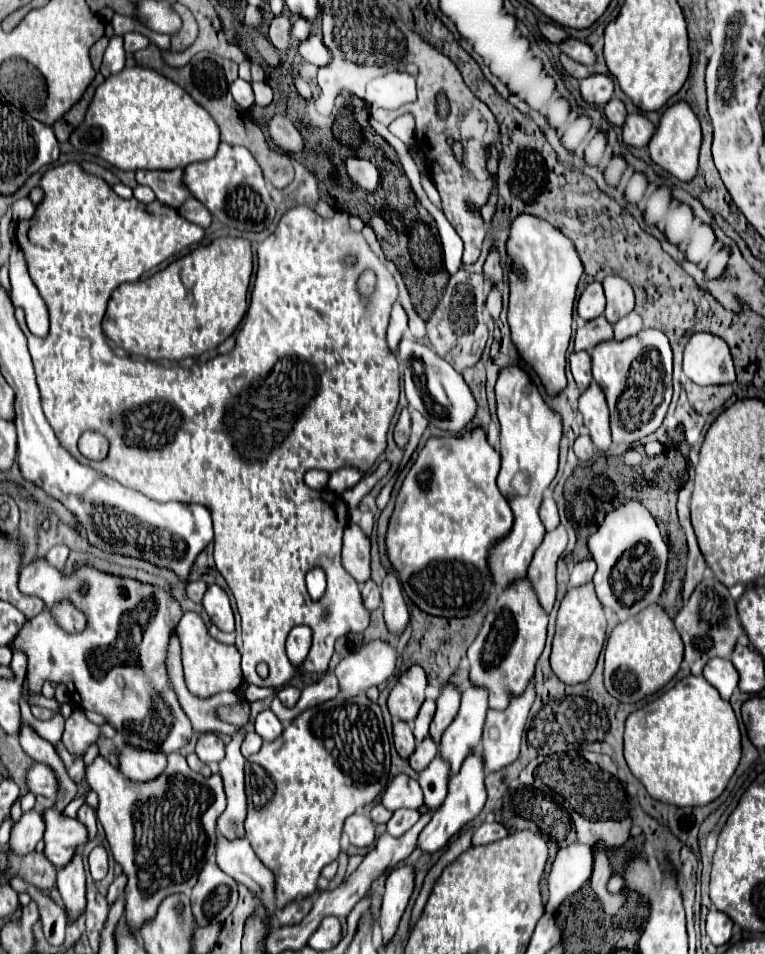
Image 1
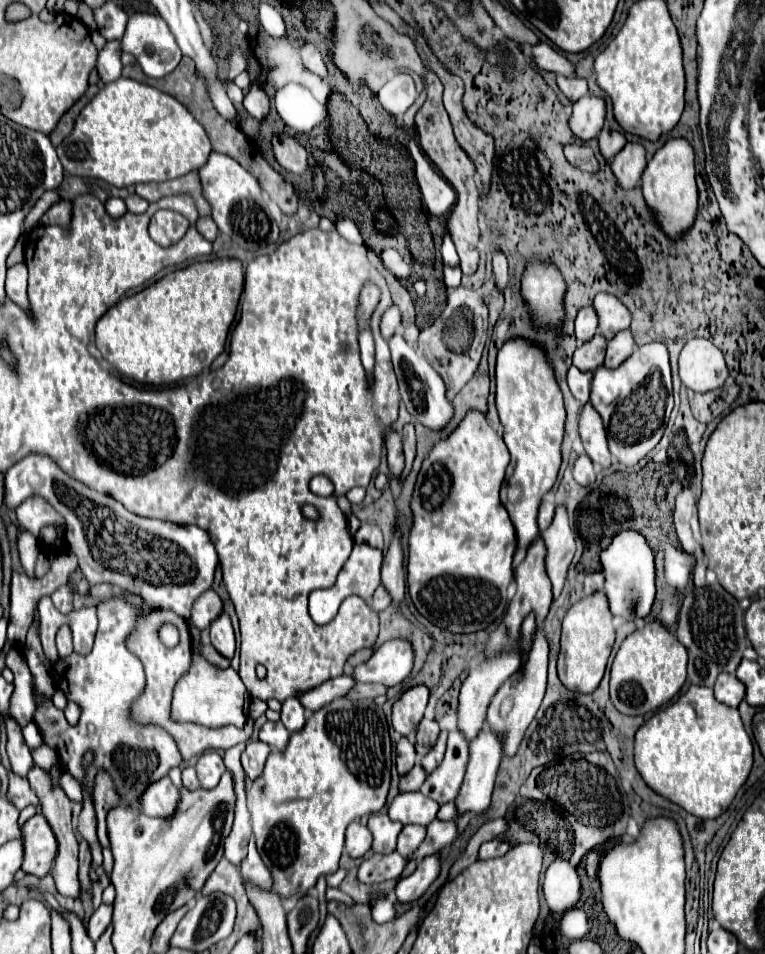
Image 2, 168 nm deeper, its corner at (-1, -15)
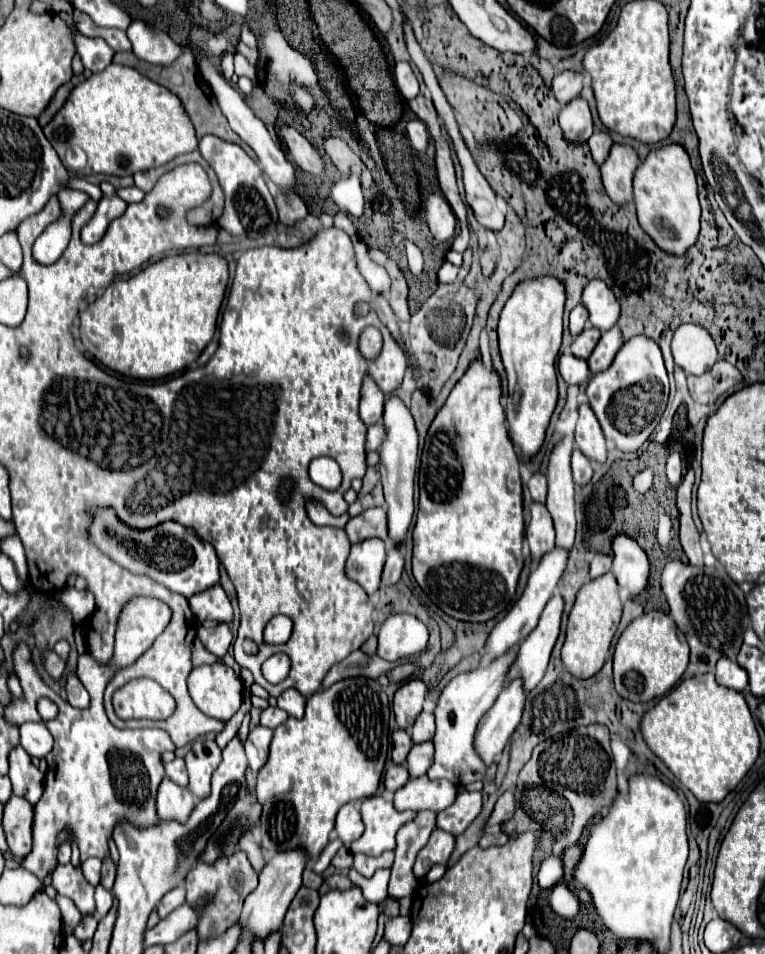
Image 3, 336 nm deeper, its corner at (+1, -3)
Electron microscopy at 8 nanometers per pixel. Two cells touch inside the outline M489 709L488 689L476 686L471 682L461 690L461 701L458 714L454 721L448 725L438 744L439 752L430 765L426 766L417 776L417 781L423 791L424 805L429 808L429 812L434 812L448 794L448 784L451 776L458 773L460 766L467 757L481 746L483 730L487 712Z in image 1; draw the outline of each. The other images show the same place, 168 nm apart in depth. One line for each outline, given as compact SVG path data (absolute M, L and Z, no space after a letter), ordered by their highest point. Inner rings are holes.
M470 682L461 690L458 714L438 744L439 752L450 765L450 776L458 773L473 749L481 746L488 709L488 689Z
M438 752L430 765L417 775L417 781L423 791L424 805L429 808L429 812L434 812L448 794L448 784L450 779L450 765L447 759Z

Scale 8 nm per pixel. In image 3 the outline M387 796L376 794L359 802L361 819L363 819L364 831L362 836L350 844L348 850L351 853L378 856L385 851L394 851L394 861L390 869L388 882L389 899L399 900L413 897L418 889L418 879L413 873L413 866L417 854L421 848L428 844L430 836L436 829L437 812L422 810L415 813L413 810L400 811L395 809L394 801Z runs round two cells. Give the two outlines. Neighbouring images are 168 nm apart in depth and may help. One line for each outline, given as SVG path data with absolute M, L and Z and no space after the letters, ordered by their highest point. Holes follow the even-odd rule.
M376 794L359 802L364 831L362 836L350 844L351 853L378 856L385 851L395 851L396 834L405 824L416 819L413 810L395 809L394 801Z
M432 810L419 811L416 819L405 824L396 834L394 861L388 882L389 899L413 897L418 889L420 883L413 873L413 866L417 854L428 844L436 829L437 814Z

